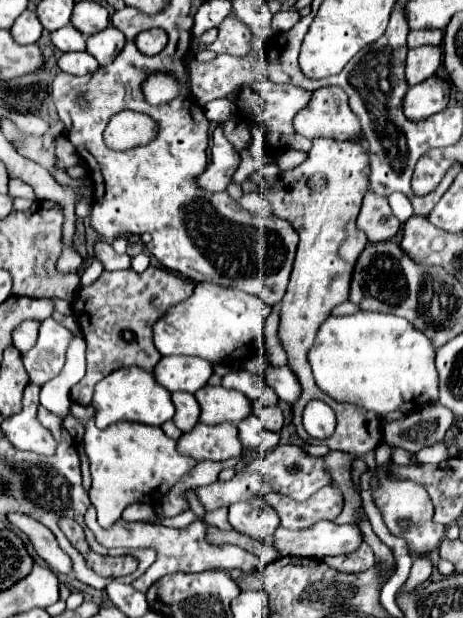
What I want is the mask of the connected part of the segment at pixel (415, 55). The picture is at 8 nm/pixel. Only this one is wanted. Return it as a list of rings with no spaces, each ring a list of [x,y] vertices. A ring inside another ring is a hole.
[[[423,45],[417,49],[409,49],[407,53],[407,69],[405,69],[405,79],[413,87],[427,77],[435,75],[435,71],[441,65],[441,49]]]

